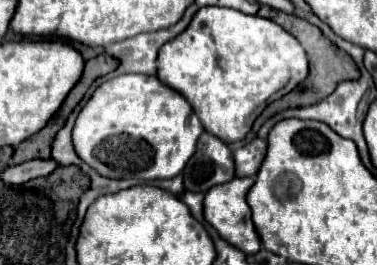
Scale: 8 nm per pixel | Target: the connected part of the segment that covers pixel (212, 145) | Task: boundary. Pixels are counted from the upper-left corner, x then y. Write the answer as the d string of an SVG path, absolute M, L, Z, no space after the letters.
M204 132L198 140L196 154L182 172L184 188L190 192L208 192L212 186L234 178L234 162L230 148L216 136Z

